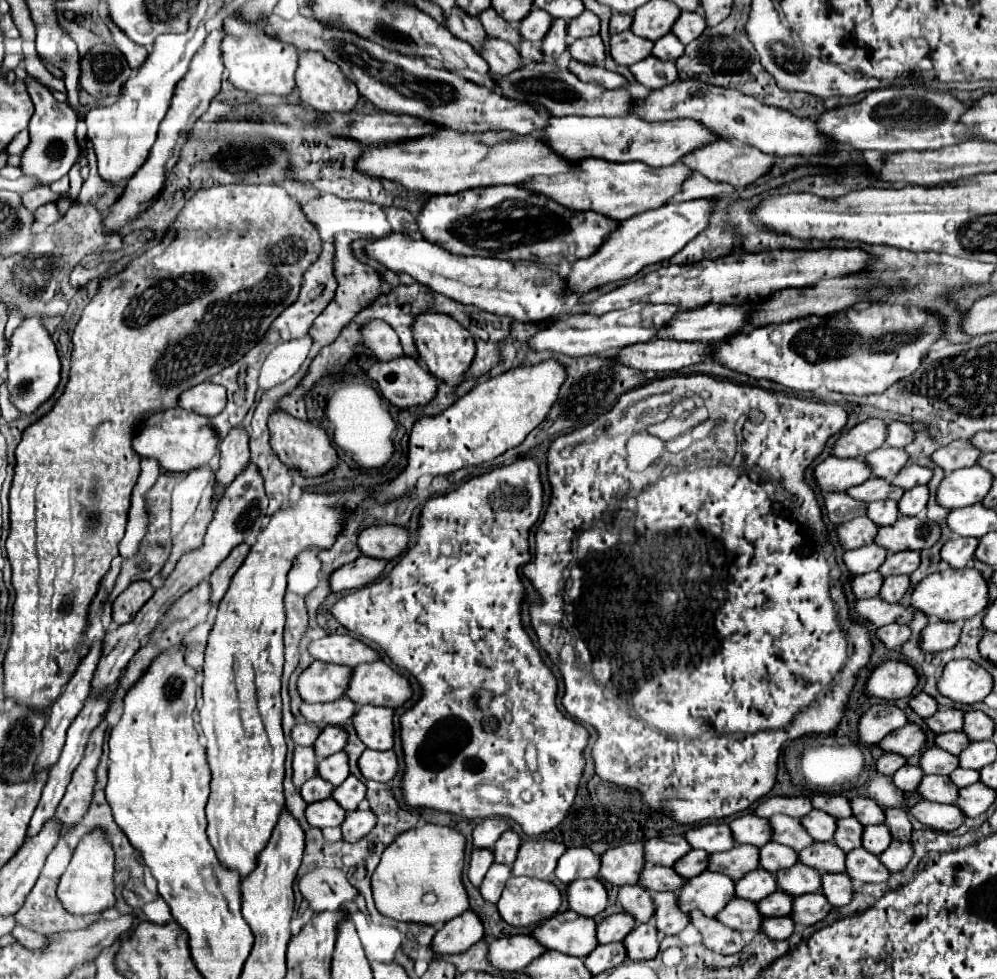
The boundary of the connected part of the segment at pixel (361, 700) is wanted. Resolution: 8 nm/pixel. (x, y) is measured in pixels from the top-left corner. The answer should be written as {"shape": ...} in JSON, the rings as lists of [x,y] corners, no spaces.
{"shape":[[[373,661],[353,667],[353,677],[349,679],[345,695],[357,705],[399,707],[411,699],[411,687],[409,681],[387,663]]]}

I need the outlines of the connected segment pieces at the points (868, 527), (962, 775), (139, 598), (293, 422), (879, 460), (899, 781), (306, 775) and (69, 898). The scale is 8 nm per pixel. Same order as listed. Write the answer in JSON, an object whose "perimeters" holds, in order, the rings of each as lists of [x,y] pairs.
{"perimeters":[[[[857,517],[837,527],[837,539],[843,549],[859,549],[863,545],[873,543],[877,529],[879,527],[873,525],[873,521],[869,521],[867,517]]],[[[955,769],[949,779],[957,785],[957,787],[967,787],[971,783],[977,783],[979,781],[979,771],[973,771],[973,769]]],[[[135,581],[133,585],[129,585],[129,589],[125,589],[115,601],[113,601],[113,623],[117,625],[125,625],[129,623],[139,609],[151,599],[153,595],[153,587],[147,581]]],[[[281,409],[269,417],[267,425],[271,431],[271,439],[269,439],[271,447],[287,467],[297,467],[303,475],[311,477],[311,475],[323,475],[337,465],[337,451],[321,427],[317,427],[309,421],[297,419]]],[[[881,447],[873,453],[865,455],[865,463],[869,465],[873,477],[891,481],[895,473],[899,473],[901,467],[907,465],[907,453],[903,449],[893,449],[893,447]]],[[[903,765],[901,769],[897,769],[897,773],[891,777],[893,785],[901,791],[915,791],[915,787],[919,785],[923,777],[921,767],[911,767],[911,765]]],[[[295,747],[295,751],[293,751],[293,785],[299,789],[313,775],[317,775],[317,757],[315,757],[313,747]]],[[[93,829],[91,833],[81,837],[79,845],[75,847],[71,863],[59,879],[57,897],[71,915],[83,917],[91,913],[103,913],[115,907],[113,875],[115,875],[115,853],[113,847],[109,845],[109,837],[103,829]]]]}

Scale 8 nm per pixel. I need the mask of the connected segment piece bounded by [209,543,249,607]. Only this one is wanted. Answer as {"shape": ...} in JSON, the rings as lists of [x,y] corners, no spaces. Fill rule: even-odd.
{"shape":[[[245,543],[237,545],[237,549],[233,549],[233,553],[229,553],[229,557],[225,557],[225,561],[221,561],[221,565],[211,573],[209,585],[211,585],[211,601],[213,601],[213,607],[217,607],[219,601],[223,599],[223,595],[227,593],[229,583],[231,583],[231,577],[241,567],[241,563],[247,557],[247,553],[249,553],[249,547]]]}

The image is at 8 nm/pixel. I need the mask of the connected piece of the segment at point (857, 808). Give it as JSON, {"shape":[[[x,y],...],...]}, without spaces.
{"shape":[[[855,797],[851,799],[851,809],[853,809],[853,817],[857,817],[857,821],[861,821],[861,825],[877,825],[885,821],[885,813],[883,809],[867,797]]]}

